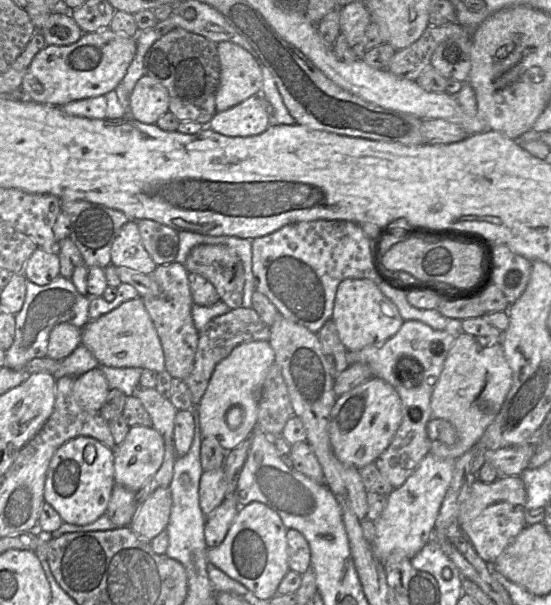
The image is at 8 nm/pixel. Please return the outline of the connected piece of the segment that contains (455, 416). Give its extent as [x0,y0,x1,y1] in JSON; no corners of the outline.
[427,334,512,460]

